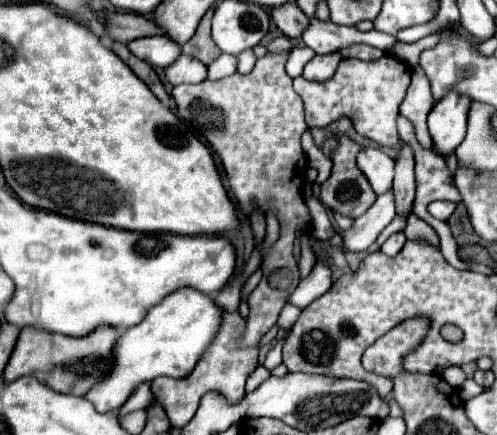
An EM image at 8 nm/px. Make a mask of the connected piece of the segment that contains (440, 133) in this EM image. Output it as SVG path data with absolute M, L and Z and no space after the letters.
M448 94L440 104L434 104L428 114L428 130L436 150L442 156L452 154L466 136L466 116L470 106L468 96Z

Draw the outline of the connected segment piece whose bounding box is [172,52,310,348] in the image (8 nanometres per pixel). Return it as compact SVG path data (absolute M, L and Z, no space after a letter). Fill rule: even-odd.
M280 52L259 58L254 70L246 76L232 74L216 82L204 80L200 84L180 84L172 90L178 114L188 120L220 154L232 192L230 196L242 212L250 214L252 206L260 206L262 210L272 208L280 220L280 238L264 252L264 276L256 290L248 296L250 314L246 320L246 332L240 338L242 348L260 344L260 338L276 324L278 314L286 304L284 296L288 296L300 282L298 264L292 256L292 242L300 226L310 224L310 214L302 200L302 184L306 182L304 170L308 168L308 160L300 146L300 136L308 130L308 126L304 122L302 100L292 88L292 78L286 74L288 55L289 52ZM214 110L220 114L214 114ZM282 270L288 272L288 276L282 276L282 280L290 280L288 286L270 286L270 274Z

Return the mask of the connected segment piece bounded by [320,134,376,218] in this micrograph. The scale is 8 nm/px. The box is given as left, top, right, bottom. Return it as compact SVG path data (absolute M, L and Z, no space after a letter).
M346 134L336 136L336 138L338 138L338 148L334 150L334 156L332 156L334 168L332 168L330 178L320 186L322 188L320 200L328 208L332 208L332 210L336 210L336 212L340 212L344 216L358 218L358 216L362 216L376 202L376 194L372 192L372 186L368 184L364 172L360 172L360 168L356 166L356 156L362 150L362 146L356 144L354 140L350 140Z

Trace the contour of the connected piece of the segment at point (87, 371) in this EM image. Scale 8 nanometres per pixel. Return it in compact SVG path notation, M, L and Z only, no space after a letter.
M32 328L20 330L10 362L4 368L4 380L12 382L28 374L36 376L56 392L82 396L92 384L96 384L96 380L110 372L110 352L118 336L120 332L116 332L116 328L98 328L84 340L72 340L70 336L44 336L44 332L32 332Z

